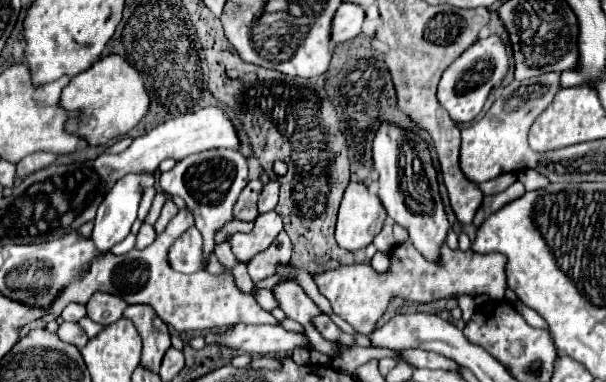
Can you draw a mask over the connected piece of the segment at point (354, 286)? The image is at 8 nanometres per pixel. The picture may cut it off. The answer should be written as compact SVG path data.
M406 242L392 250L390 254L390 272L378 274L368 264L352 264L342 266L336 270L328 270L320 276L314 276L318 290L330 300L334 312L358 328L360 334L372 334L376 328L378 318L384 314L390 298L402 296L412 302L432 302L440 298L452 298L458 294L478 296L486 294L494 300L504 298L506 290L506 256L492 252L492 254L478 254L474 250L450 250L448 246L442 248L440 262L428 262L418 250Z

